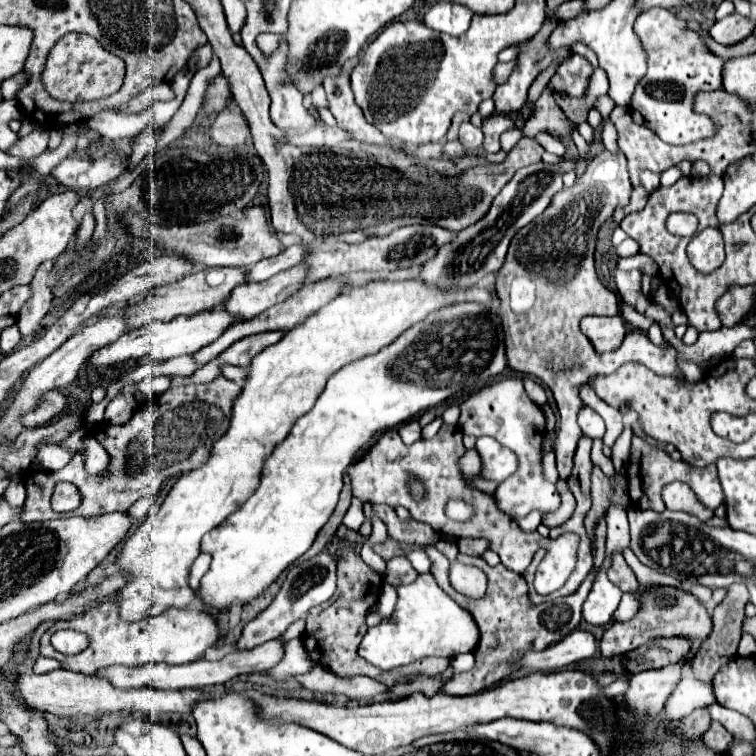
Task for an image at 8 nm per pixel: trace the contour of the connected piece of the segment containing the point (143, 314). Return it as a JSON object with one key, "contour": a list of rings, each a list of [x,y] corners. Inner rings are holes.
{"contour":[[[206,267],[206,269],[200,269],[188,277],[172,283],[172,287],[164,287],[164,291],[160,291],[160,295],[146,293],[144,301],[140,301],[136,307],[132,307],[128,311],[130,323],[132,323],[132,327],[142,327],[152,321],[168,321],[178,315],[196,315],[202,311],[210,311],[214,307],[224,305],[232,293],[232,289],[246,283],[246,277],[248,277],[248,269],[244,269],[244,267]]]}

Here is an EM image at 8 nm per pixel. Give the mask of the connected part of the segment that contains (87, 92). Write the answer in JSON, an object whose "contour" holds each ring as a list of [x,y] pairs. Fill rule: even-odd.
{"contour":[[[66,33],[50,49],[40,77],[44,89],[52,99],[70,101],[70,103],[104,99],[120,89],[122,79],[124,79],[124,61],[104,51],[104,47],[96,43],[96,39],[84,33]]]}

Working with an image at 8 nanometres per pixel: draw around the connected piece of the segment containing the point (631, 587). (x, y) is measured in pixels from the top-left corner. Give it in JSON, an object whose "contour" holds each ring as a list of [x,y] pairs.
{"contour":[[[620,553],[612,555],[612,563],[608,567],[608,579],[618,585],[624,593],[640,593],[640,583],[634,575],[634,571],[628,567],[628,563],[624,561],[624,557]]]}

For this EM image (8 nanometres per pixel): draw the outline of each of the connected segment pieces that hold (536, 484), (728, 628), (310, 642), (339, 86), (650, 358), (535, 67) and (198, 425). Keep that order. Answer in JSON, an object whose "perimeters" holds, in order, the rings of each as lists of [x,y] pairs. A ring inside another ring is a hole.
{"perimeters":[[[[504,379],[494,385],[483,387],[470,399],[466,399],[460,405],[460,409],[462,409],[462,413],[460,413],[458,427],[462,429],[462,433],[474,435],[474,437],[490,435],[500,445],[512,449],[520,459],[520,467],[516,471],[516,475],[512,475],[512,479],[506,479],[504,483],[500,483],[494,493],[498,507],[508,515],[526,515],[534,509],[538,509],[542,513],[554,511],[560,505],[560,495],[558,495],[556,487],[542,477],[542,471],[540,471],[540,445],[542,445],[544,433],[546,433],[546,429],[544,429],[546,421],[544,421],[544,413],[540,411],[540,407],[528,399],[522,381],[520,379]]],[[[736,583],[736,585],[728,587],[726,599],[712,613],[714,631],[706,639],[706,643],[700,645],[698,655],[696,655],[694,663],[692,663],[692,673],[694,673],[696,679],[712,681],[714,675],[718,673],[718,669],[736,655],[736,649],[738,649],[738,643],[740,643],[740,635],[742,635],[742,621],[744,621],[744,607],[746,607],[746,603],[748,603],[748,589],[742,583]]],[[[344,547],[342,555],[338,557],[338,589],[332,595],[328,603],[322,603],[320,607],[314,607],[308,611],[306,619],[306,641],[308,653],[312,655],[312,661],[330,669],[336,675],[368,675],[372,679],[382,681],[386,687],[394,687],[404,681],[404,677],[418,677],[418,667],[408,667],[406,675],[402,671],[382,671],[378,667],[370,667],[364,659],[358,659],[358,645],[366,633],[364,617],[368,615],[368,609],[378,601],[382,577],[374,573],[352,547]],[[368,665],[368,667],[362,667]]],[[[342,69],[340,75],[326,77],[324,89],[326,89],[326,97],[328,97],[328,109],[336,117],[338,125],[342,129],[350,131],[356,141],[390,145],[390,141],[364,119],[360,107],[354,103],[354,95],[350,89],[350,75],[346,69]]],[[[600,151],[588,163],[584,175],[570,189],[556,193],[556,199],[528,227],[522,227],[508,249],[506,261],[496,275],[496,293],[502,301],[502,325],[506,331],[506,357],[514,371],[528,373],[546,383],[556,399],[560,423],[556,427],[556,463],[560,479],[572,471],[572,455],[578,439],[584,435],[578,425],[578,413],[584,409],[580,387],[596,377],[608,377],[628,361],[646,365],[662,377],[686,381],[676,365],[674,347],[654,345],[647,333],[634,330],[626,334],[616,351],[598,353],[590,339],[580,331],[580,321],[586,315],[616,316],[620,314],[620,299],[606,289],[594,271],[596,233],[606,223],[616,207],[624,207],[630,199],[630,177],[622,151]]],[[[544,23],[542,31],[530,39],[530,45],[524,45],[524,51],[520,51],[518,65],[512,71],[512,75],[508,77],[508,81],[498,85],[498,89],[492,97],[498,111],[502,111],[502,113],[518,111],[524,105],[526,93],[528,93],[530,85],[534,83],[536,75],[542,69],[546,69],[554,59],[564,61],[570,57],[568,47],[562,47],[560,51],[554,51],[552,55],[542,53],[544,43],[548,41],[548,35],[552,33],[552,27],[554,27],[554,23]]],[[[216,377],[212,383],[184,385],[160,395],[154,405],[134,411],[134,415],[124,425],[112,425],[108,421],[94,427],[92,435],[110,455],[106,473],[90,475],[84,469],[84,455],[76,453],[72,461],[60,471],[30,471],[24,477],[28,503],[20,515],[24,523],[48,521],[60,517],[94,517],[108,511],[128,511],[134,501],[146,495],[156,495],[164,479],[178,473],[192,471],[206,463],[212,441],[218,439],[228,429],[230,419],[230,387],[238,387],[226,377]],[[68,481],[78,487],[82,503],[78,509],[68,513],[56,513],[50,507],[50,497],[56,483]]]]}

